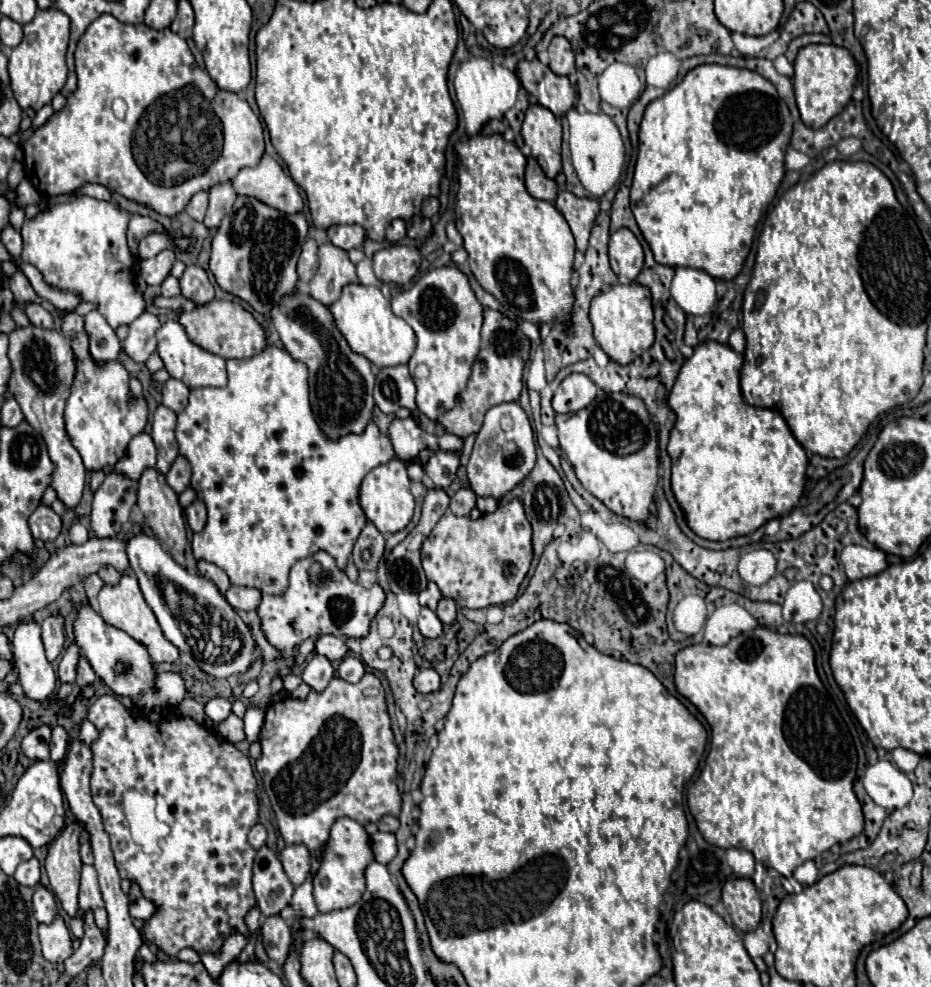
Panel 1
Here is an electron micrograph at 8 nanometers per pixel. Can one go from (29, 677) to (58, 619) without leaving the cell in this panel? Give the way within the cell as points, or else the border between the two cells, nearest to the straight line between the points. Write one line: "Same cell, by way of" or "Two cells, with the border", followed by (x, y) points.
Two cells, with the border (41, 623), (41, 637), (43, 645), (45, 646), (45, 655), (47, 656), (47, 659), (52, 663)

